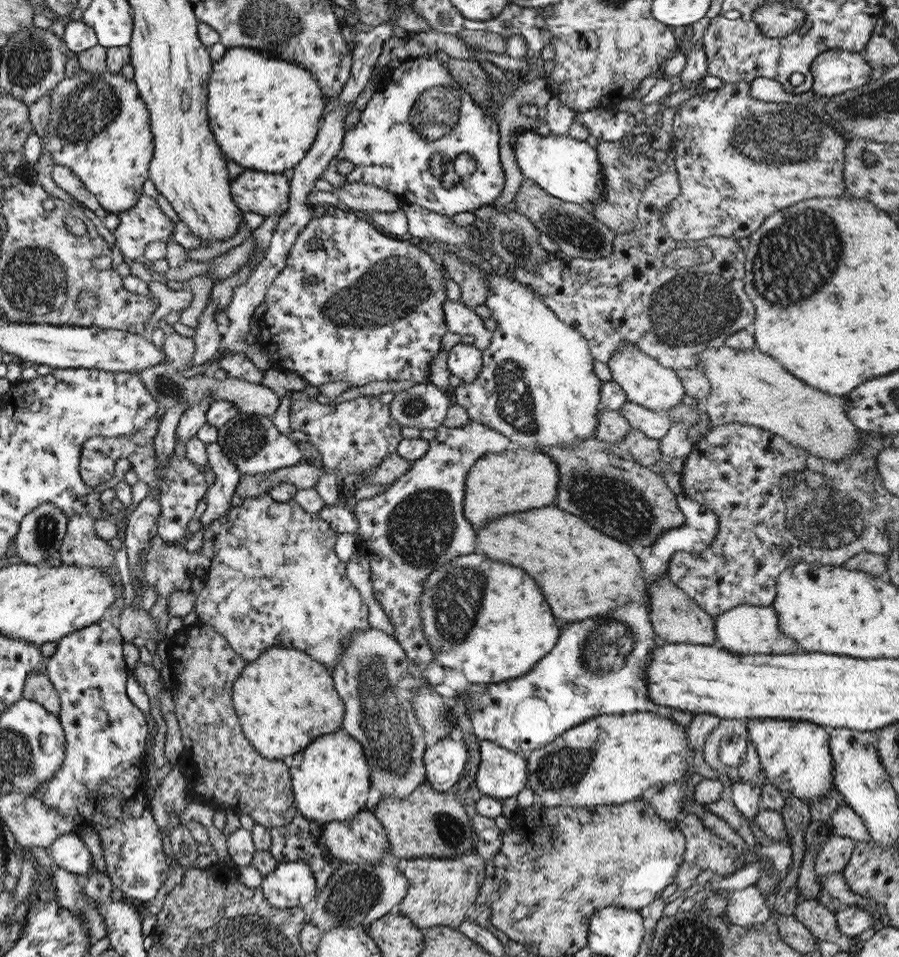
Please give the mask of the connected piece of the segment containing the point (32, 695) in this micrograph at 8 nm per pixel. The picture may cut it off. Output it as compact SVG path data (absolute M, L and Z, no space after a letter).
M31 672L24 681L23 699L37 702L47 712L57 715L60 710L58 696L45 673Z

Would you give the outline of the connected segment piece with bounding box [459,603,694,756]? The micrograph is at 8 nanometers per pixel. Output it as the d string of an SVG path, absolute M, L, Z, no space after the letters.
M625 603L621 607L615 607L611 614L599 616L597 620L579 620L579 624L565 624L563 628L559 628L559 637L551 651L523 676L486 685L467 682L459 688L459 694L472 699L468 712L471 721L469 732L481 741L493 742L500 748L526 756L531 750L552 742L567 729L597 715L647 712L671 720L686 729L694 714L654 704L648 695L645 666L649 662L649 652L659 641L653 632L649 613L647 603Z

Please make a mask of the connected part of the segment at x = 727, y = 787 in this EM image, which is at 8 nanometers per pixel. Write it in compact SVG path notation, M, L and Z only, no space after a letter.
M730 783L724 784L721 798L719 798L717 802L707 803L706 810L708 813L727 822L728 825L742 838L749 849L751 847L759 847L759 844L754 840L754 836L749 829L747 820L736 810L730 796L731 785Z

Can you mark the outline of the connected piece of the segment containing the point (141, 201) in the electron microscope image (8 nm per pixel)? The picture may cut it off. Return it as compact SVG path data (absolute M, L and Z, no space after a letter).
M139 196L137 203L129 210L123 213L116 214L119 217L119 226L111 233L113 234L114 245L121 251L125 260L129 262L143 256L144 248L149 242L156 242L161 240L166 243L167 239L171 237L175 243L183 247L184 250L190 250L199 246L207 245L193 237L188 228L185 227L180 221L175 225L171 224L171 220L167 218L163 212L158 208L156 200L149 196Z

